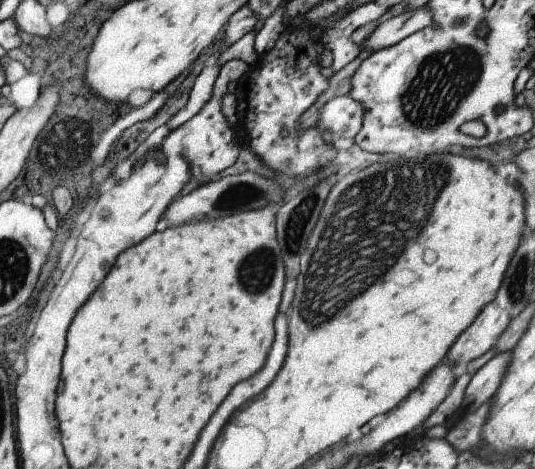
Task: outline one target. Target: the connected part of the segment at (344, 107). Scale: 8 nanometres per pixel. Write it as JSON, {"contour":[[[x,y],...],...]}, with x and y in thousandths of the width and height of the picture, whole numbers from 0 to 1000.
{"contour":[[[652,200],[617,211],[596,235],[589,271],[617,279],[622,292],[660,294],[677,264],[680,228]]]}

